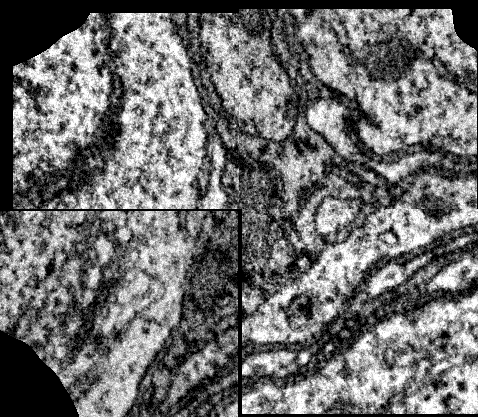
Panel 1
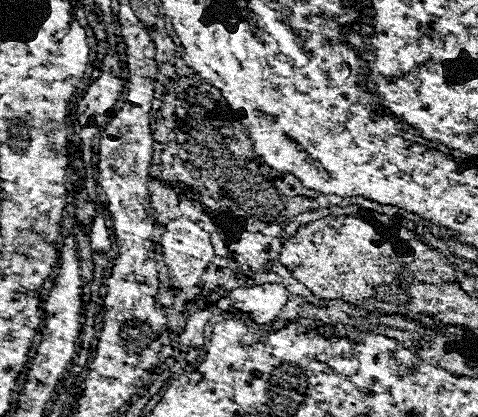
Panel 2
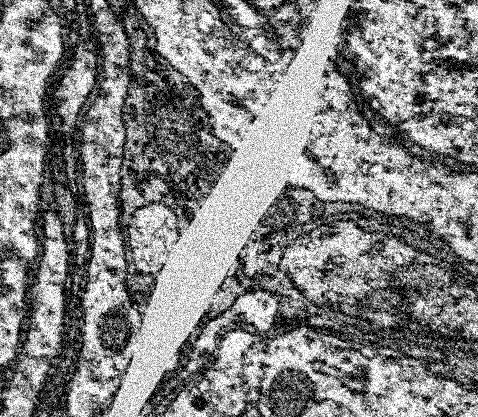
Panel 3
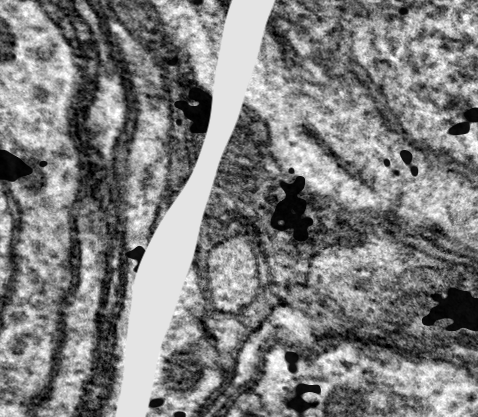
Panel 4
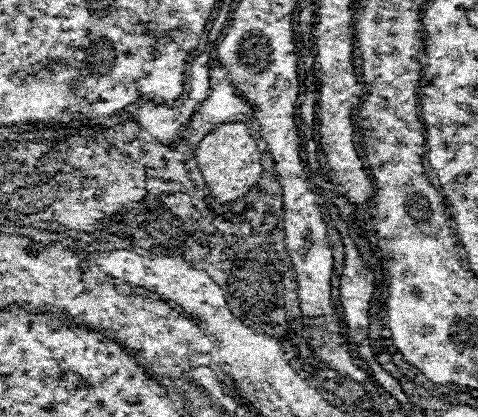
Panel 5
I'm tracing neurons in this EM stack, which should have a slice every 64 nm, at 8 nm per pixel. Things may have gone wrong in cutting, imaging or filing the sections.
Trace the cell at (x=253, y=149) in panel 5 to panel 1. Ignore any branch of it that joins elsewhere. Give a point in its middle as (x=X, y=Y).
(x=337, y=209)

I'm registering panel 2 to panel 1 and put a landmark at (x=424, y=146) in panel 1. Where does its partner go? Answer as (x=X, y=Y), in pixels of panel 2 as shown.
(x=197, y=364)

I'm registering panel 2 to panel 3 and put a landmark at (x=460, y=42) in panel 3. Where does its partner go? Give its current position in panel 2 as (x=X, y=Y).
(x=450, y=36)

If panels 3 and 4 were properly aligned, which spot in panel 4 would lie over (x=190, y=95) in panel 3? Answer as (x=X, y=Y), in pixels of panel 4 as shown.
(x=258, y=130)

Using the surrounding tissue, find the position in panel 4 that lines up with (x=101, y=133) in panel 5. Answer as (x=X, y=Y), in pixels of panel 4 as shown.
(x=348, y=330)

